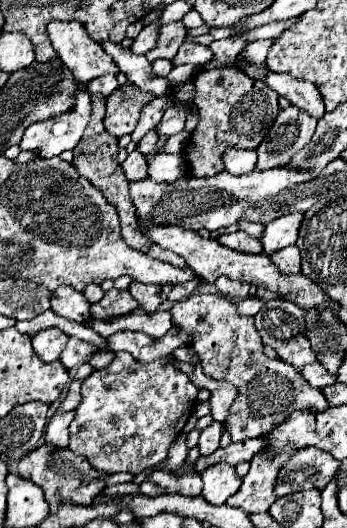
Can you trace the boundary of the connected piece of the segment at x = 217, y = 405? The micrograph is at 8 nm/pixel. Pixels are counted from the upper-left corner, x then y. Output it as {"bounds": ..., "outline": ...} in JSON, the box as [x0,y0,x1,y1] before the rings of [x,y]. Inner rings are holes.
{"bounds":[191,365,239,423],"outline":[[[199,365],[195,367],[191,381],[197,387],[205,387],[205,389],[211,391],[211,399],[209,399],[209,403],[211,403],[211,415],[213,415],[215,421],[223,423],[227,419],[227,415],[229,415],[229,409],[231,409],[233,401],[239,395],[239,389],[235,385],[227,383],[227,381],[215,381],[215,379],[207,377]]]}

